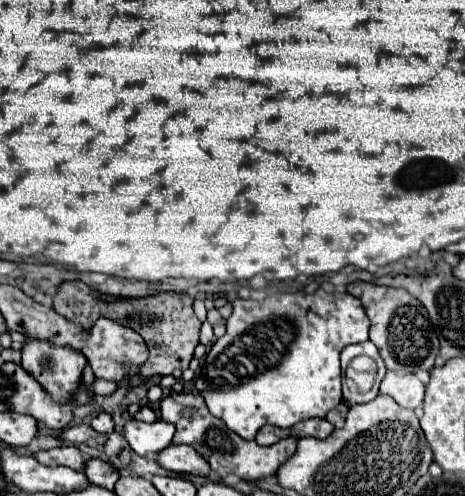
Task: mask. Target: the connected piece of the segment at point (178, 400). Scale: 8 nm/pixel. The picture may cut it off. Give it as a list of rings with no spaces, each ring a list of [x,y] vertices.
[[[169,394],[161,400],[161,420],[173,422],[177,432],[173,436],[173,444],[189,444],[199,450],[201,456],[211,464],[211,468],[221,476],[237,476],[243,480],[263,480],[267,476],[277,474],[281,464],[285,464],[297,450],[297,438],[289,436],[271,446],[259,446],[255,440],[243,440],[235,432],[231,432],[219,418],[211,416],[205,400],[197,394]]]

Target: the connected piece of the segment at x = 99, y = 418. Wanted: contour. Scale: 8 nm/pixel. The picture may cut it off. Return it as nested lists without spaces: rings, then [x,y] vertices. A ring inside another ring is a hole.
[[[107,412],[95,414],[93,420],[91,420],[91,426],[93,426],[97,432],[101,432],[101,434],[111,434],[111,432],[115,430],[115,422],[113,422],[113,418],[111,418]]]

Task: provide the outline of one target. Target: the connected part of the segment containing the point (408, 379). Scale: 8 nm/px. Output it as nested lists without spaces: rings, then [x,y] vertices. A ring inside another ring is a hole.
[[[389,370],[381,382],[379,392],[395,398],[403,408],[419,408],[423,402],[425,384],[415,374],[403,374]]]

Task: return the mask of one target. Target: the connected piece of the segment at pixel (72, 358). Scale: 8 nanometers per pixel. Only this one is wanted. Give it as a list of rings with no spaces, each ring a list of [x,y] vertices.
[[[25,336],[21,366],[29,374],[33,374],[37,378],[37,382],[43,382],[45,390],[51,392],[57,402],[65,402],[67,398],[75,396],[75,390],[77,390],[77,384],[81,382],[81,374],[83,374],[85,364],[87,364],[87,360],[85,360],[83,352],[73,350],[71,346],[53,346],[47,340]]]

